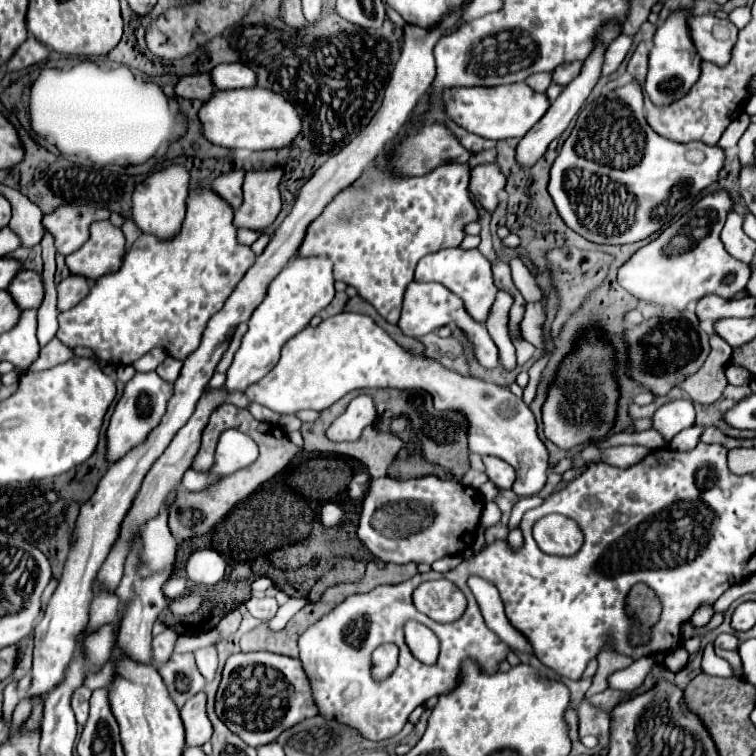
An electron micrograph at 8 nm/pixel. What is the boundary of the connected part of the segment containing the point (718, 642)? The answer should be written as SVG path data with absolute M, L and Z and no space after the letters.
M721 633L715 641L715 647L721 647L721 649L729 649L729 651L737 651L737 645L739 645L739 639L733 635L733 633Z

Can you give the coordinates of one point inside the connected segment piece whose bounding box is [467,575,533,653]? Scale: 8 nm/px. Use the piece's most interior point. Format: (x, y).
(486, 593)

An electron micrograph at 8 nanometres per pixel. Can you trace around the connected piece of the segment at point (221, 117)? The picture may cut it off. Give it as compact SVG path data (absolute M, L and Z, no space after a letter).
M259 87L213 93L213 97L201 105L199 121L201 133L209 143L225 149L249 149L249 151L287 147L301 129L301 117L297 109L281 95Z

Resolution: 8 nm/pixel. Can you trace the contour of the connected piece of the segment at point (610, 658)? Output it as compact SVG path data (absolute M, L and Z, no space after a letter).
M603 651L603 653L599 653L597 659L593 659L589 662L587 668L597 668L597 673L595 673L587 697L605 691L605 689L609 687L609 685L607 685L608 677L618 670L629 667L629 665L633 663L633 659L623 657L623 655L615 653L614 651L611 652L612 653L609 653L609 651Z

